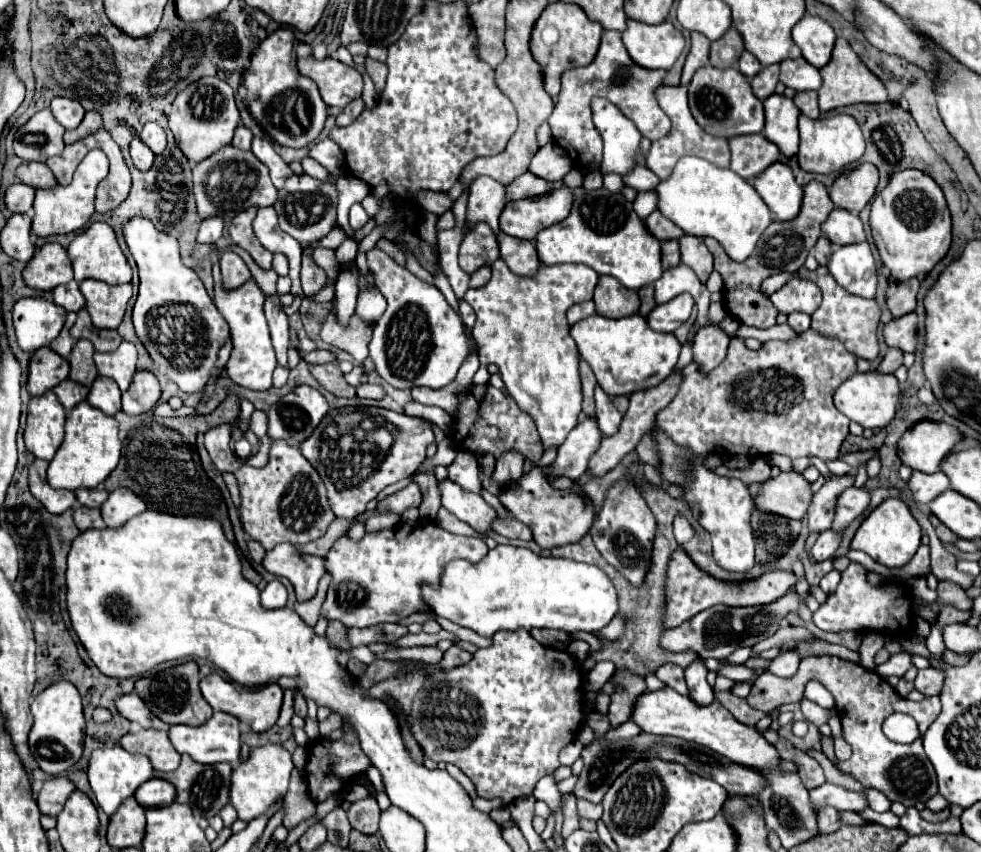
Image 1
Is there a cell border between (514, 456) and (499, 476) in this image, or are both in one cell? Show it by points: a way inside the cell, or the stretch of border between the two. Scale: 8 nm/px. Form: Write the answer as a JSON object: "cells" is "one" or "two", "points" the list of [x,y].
{"cells":"one","points":[[504,468]]}

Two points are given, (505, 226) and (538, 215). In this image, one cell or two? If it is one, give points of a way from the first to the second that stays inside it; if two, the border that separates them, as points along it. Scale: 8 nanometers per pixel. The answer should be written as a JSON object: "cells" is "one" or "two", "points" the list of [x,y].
{"cells":"one","points":[[527,227]]}

